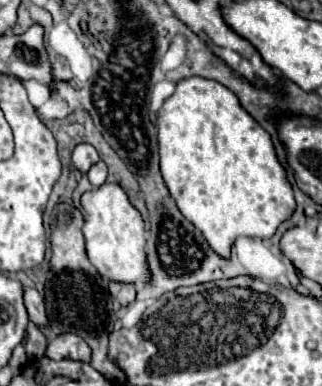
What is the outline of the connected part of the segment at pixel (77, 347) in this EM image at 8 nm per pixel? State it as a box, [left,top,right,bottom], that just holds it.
[47,334,91,362]

